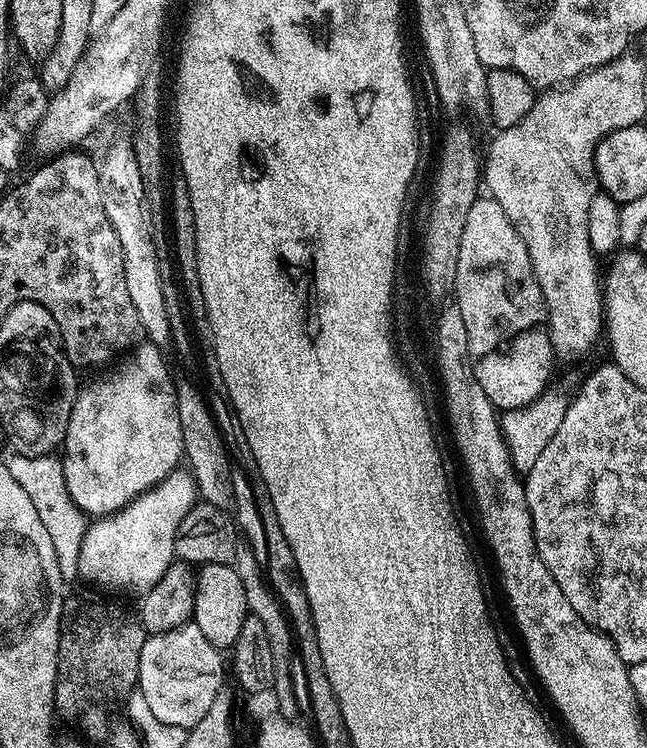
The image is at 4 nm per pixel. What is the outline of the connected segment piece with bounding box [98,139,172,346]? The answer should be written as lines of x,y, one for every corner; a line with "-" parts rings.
124,139
110,145
108,153
99,157
98,167
106,218
110,218
114,234
118,234
118,242
122,242
126,291
130,293
130,302
134,302
134,310
138,310
138,320
142,322
145,337
157,346
167,345
172,335
166,302
162,299
162,274
158,274
161,253
154,250
154,241
150,239
150,222
148,213
144,211
142,174
138,174
138,158
134,158
131,143

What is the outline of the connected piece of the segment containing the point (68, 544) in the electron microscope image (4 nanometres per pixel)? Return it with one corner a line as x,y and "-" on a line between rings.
9,455
6,463
14,482
26,490
30,502
34,502
34,510
38,510
38,518
42,518
42,526
50,534
50,542
54,542
54,554
58,554
58,566
65,582
75,581
79,577
78,554
82,554
82,538
88,532
89,521
86,514
68,493
64,477
63,459
55,455
47,456
17,456

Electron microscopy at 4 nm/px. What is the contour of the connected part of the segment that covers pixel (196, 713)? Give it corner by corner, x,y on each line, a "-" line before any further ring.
189,622
157,636
149,635
142,646
138,691
146,697
150,711
166,726
190,729
221,699
226,660
206,640
196,623

